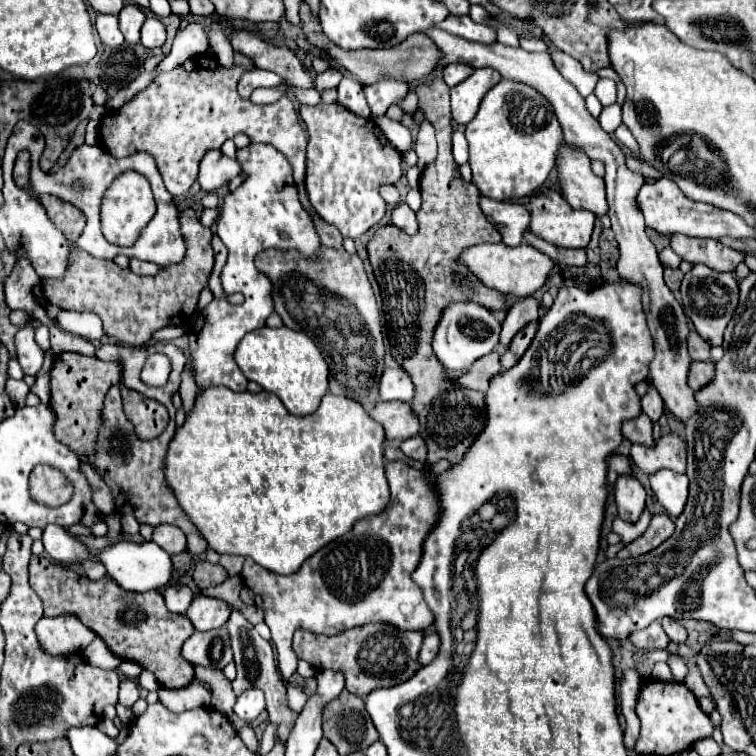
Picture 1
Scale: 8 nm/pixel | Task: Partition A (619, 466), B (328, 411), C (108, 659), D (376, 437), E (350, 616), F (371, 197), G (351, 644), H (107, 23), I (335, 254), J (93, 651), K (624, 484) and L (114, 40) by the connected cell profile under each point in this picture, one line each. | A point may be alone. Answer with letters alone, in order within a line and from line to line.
A
B D
C J
E
F
G
H L
I
K

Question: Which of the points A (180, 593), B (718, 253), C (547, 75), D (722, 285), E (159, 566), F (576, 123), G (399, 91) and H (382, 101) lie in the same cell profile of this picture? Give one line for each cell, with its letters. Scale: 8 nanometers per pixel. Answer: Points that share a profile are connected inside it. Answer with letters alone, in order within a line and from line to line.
A
B
C F
D
E
G H

